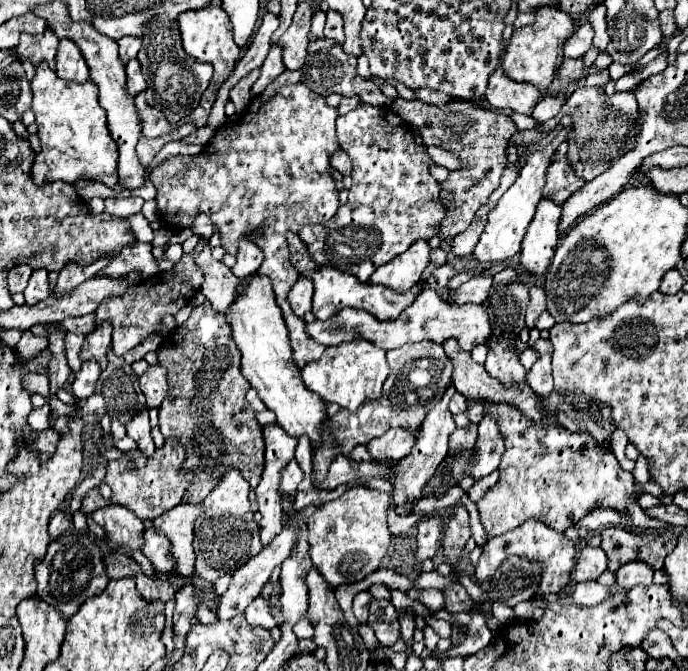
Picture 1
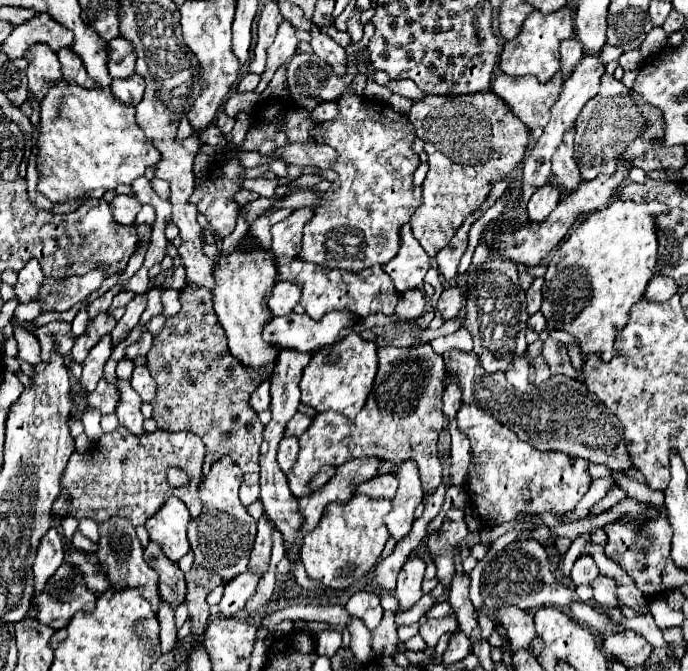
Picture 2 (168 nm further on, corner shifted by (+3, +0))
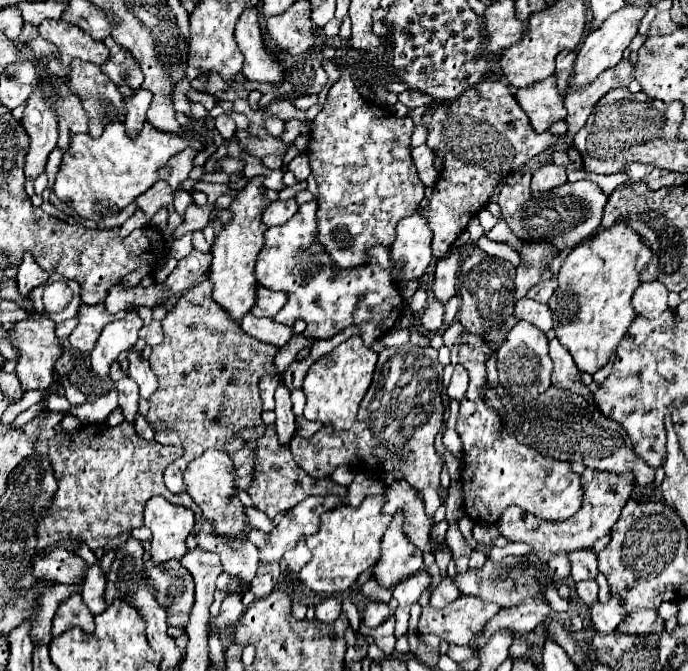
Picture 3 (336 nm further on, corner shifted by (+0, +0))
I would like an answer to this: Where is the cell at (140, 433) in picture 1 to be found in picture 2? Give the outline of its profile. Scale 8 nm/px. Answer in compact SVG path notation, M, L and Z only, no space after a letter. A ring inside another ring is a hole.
M119 380L117 388L119 388L119 404L115 414L119 418L119 424L125 426L135 436L143 434L143 414L139 410L141 408L139 394L125 380Z

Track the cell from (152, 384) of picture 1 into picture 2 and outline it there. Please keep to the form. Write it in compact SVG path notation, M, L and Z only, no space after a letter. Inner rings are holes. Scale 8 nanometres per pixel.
M135 366L133 376L131 376L131 386L139 392L143 402L151 402L155 398L155 394L157 394L155 380L151 378L147 366Z

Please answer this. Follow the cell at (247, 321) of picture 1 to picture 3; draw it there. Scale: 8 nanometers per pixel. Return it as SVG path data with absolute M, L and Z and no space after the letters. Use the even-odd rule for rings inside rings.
M252 178L244 190L236 196L236 200L230 204L230 212L234 212L234 218L228 226L222 228L222 232L216 236L212 244L212 264L210 264L210 282L212 282L212 298L222 306L222 310L234 320L242 322L246 314L252 312L256 302L256 286L258 280L254 278L254 266L256 258L264 246L264 232L266 226L262 224L262 212L270 200L264 196L264 184L262 178Z

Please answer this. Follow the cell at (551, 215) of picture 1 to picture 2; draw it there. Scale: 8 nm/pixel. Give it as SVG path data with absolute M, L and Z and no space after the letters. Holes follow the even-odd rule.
M547 184L535 190L535 194L529 198L527 202L527 216L531 222L541 222L543 218L547 218L547 214L551 214L551 210L555 210L557 202L559 202L559 186L557 184Z

